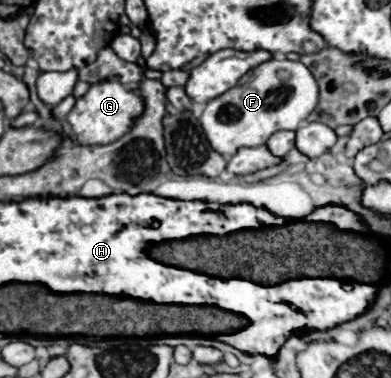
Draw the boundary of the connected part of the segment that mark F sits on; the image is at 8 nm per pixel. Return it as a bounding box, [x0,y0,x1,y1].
[200,59,318,155]

